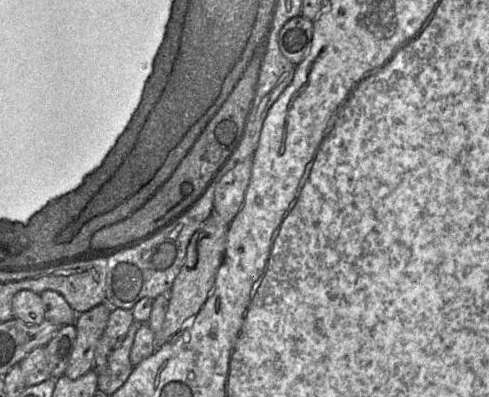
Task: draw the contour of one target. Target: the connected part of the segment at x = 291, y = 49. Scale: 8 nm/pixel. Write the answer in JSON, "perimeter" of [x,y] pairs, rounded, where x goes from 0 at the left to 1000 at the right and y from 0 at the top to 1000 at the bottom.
{"perimeter":[[[605,40],[577,68],[569,111],[577,136],[601,164],[609,164],[626,141],[640,93],[640,53]]]}

